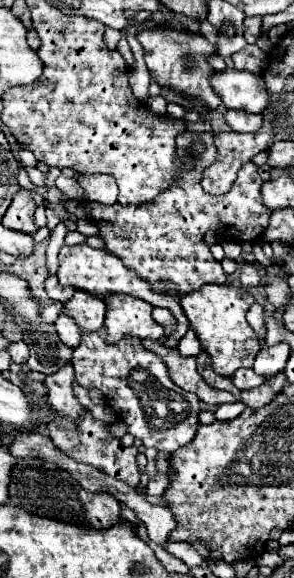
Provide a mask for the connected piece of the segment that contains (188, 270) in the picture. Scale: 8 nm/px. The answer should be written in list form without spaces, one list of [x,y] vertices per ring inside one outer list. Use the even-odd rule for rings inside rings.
[[[183,132],[176,138],[177,156],[183,163],[183,167],[180,173],[179,180],[173,184],[165,192],[161,194],[161,198],[153,200],[153,202],[147,202],[147,204],[129,204],[129,206],[121,206],[119,202],[111,204],[111,206],[105,206],[105,204],[99,204],[99,202],[87,202],[87,218],[99,228],[99,238],[103,238],[105,242],[105,250],[115,254],[117,258],[123,260],[123,264],[133,270],[139,278],[147,280],[149,286],[155,290],[155,292],[169,292],[169,290],[177,290],[181,296],[183,294],[189,294],[197,288],[201,288],[203,284],[225,284],[227,282],[227,274],[224,272],[221,262],[213,258],[209,245],[205,243],[205,232],[209,230],[215,230],[215,232],[221,232],[225,228],[225,232],[237,240],[257,240],[263,230],[267,228],[267,222],[269,222],[269,216],[271,216],[271,210],[263,204],[263,198],[261,198],[261,186],[263,186],[263,180],[259,178],[257,174],[257,164],[253,162],[247,162],[241,170],[239,170],[239,176],[231,188],[229,194],[225,196],[211,196],[207,194],[203,188],[201,188],[201,174],[205,168],[209,168],[211,164],[215,164],[217,160],[217,148],[213,144],[213,132],[203,132],[203,134],[197,134],[197,132]],[[197,140],[203,140],[207,150],[200,159],[196,162],[192,162],[187,157],[187,150]]]

